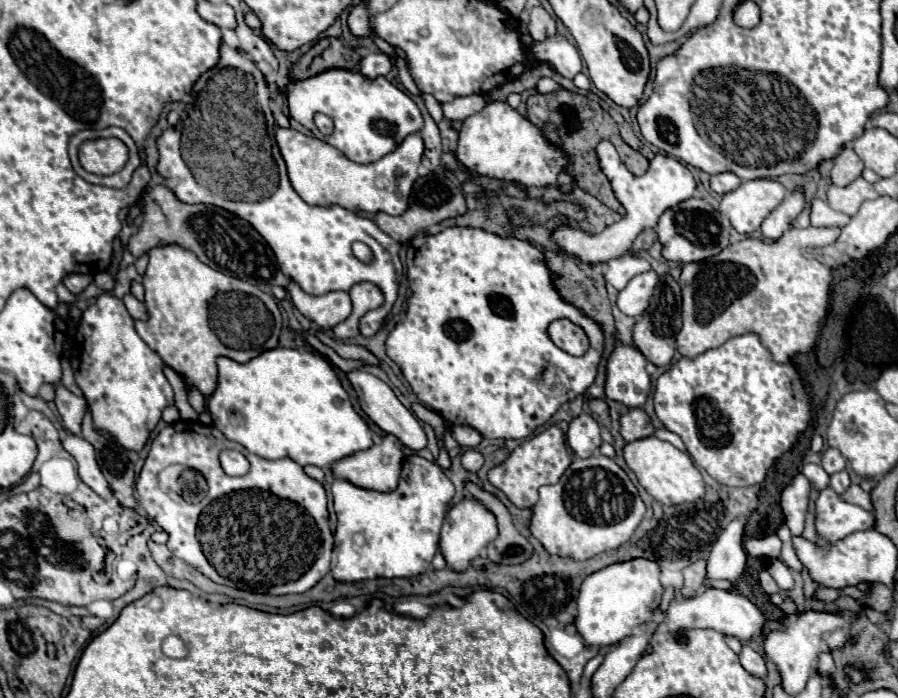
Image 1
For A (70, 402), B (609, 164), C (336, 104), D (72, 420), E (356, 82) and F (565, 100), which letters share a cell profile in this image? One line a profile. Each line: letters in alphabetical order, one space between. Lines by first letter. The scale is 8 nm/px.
A D
B
C E
F

